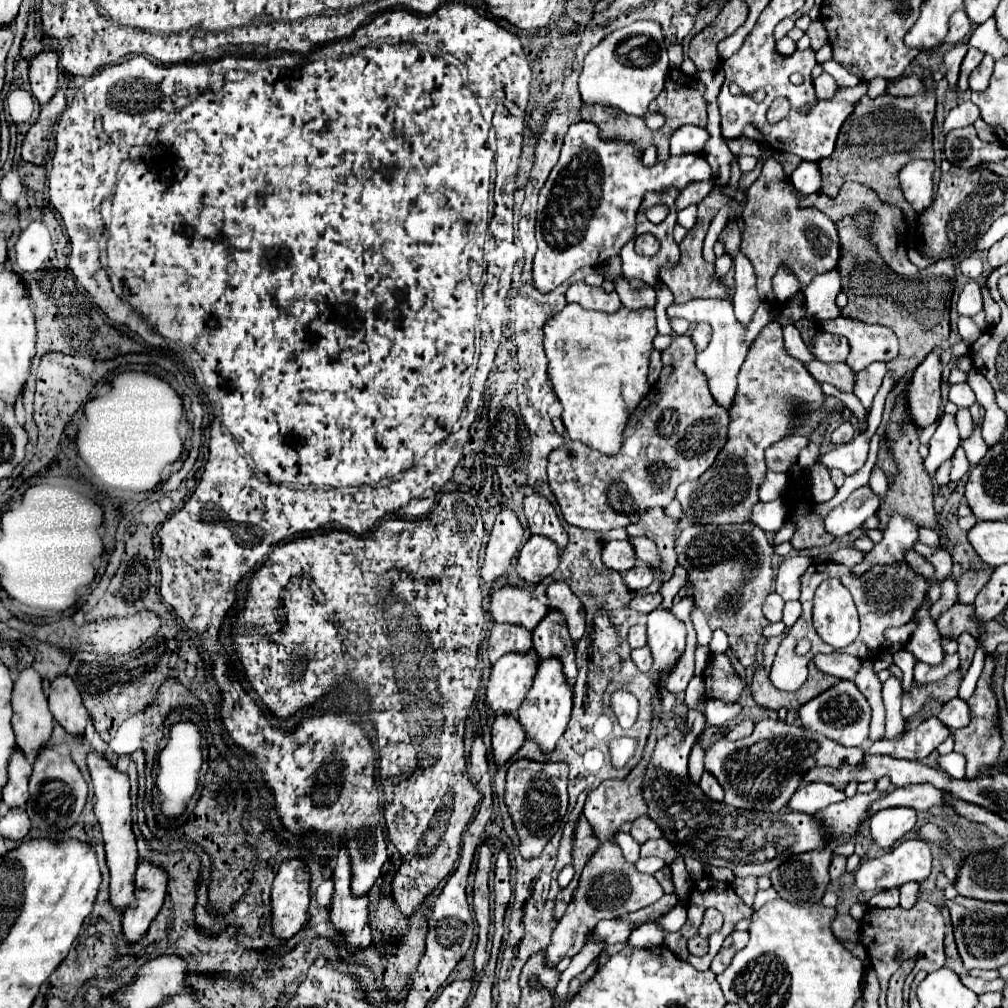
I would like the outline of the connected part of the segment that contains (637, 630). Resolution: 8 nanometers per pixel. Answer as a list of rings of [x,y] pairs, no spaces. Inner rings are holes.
[[[636,623],[630,633],[628,633],[628,643],[630,647],[644,647],[646,645],[646,635],[644,635],[644,623]]]

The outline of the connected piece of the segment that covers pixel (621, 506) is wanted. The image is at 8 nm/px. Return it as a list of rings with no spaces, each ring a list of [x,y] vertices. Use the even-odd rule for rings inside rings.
[[[686,335],[674,337],[672,343],[662,351],[662,373],[656,385],[628,417],[624,441],[616,455],[602,455],[572,439],[566,439],[558,449],[550,453],[548,485],[560,505],[566,523],[594,531],[628,527],[630,523],[636,523],[636,519],[648,507],[666,507],[674,499],[676,487],[680,483],[700,477],[714,463],[720,447],[726,443],[730,415],[728,411],[722,411],[722,407],[712,399],[708,383],[704,381],[704,375],[696,369],[694,359],[696,347],[692,347],[692,339]]]

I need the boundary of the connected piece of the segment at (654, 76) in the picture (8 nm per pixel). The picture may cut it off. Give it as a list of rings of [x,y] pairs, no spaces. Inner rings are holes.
[[[636,21],[628,27],[612,31],[586,55],[578,81],[580,95],[586,103],[604,103],[632,115],[646,117],[650,129],[660,129],[664,125],[664,115],[652,113],[648,105],[660,95],[668,69],[668,53],[660,23]]]

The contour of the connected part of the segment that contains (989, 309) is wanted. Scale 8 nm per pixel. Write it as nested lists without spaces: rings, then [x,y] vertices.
[[[984,289],[982,295],[984,295],[984,309],[986,309],[986,323],[988,325],[996,325],[1000,321],[1000,307],[994,303],[994,299],[990,297],[988,289]]]

